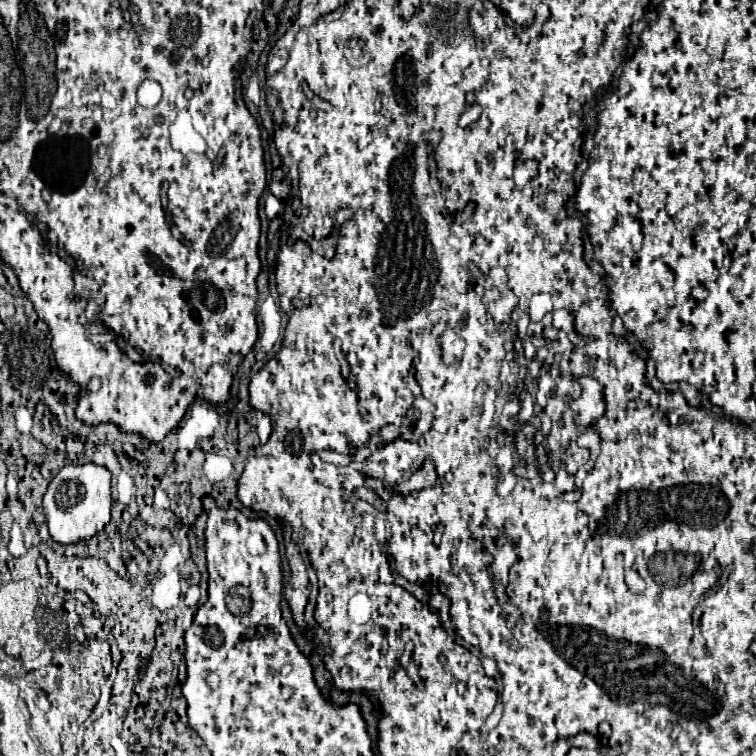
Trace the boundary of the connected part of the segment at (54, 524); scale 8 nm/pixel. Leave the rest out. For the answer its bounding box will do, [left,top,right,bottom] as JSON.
[43,464,111,544]

